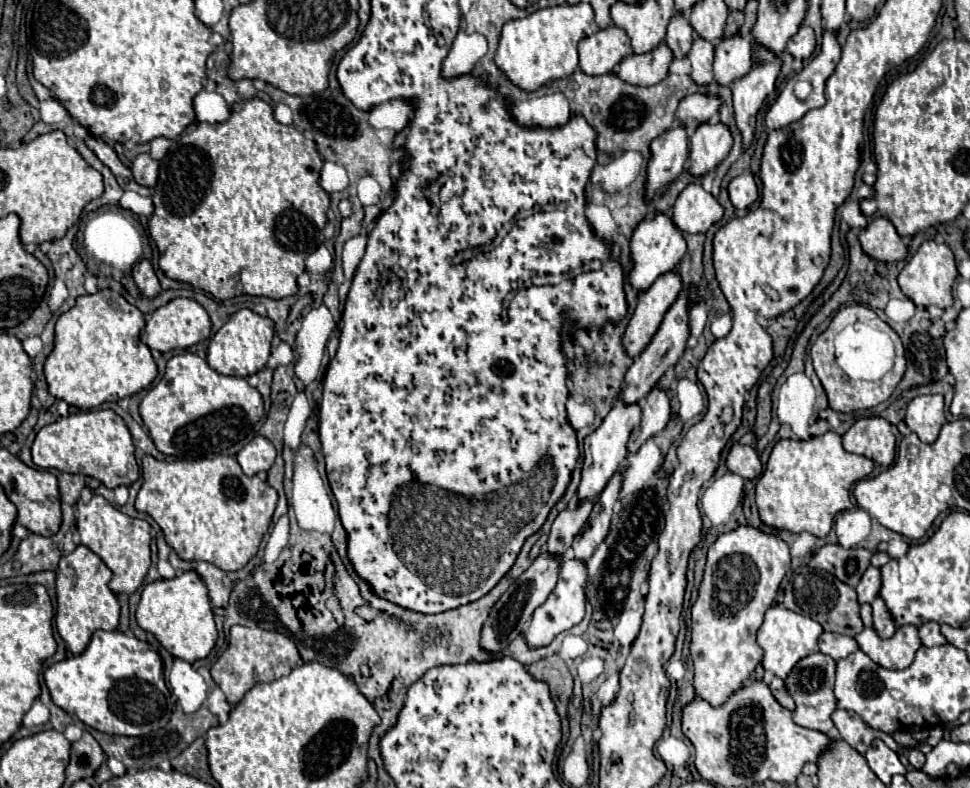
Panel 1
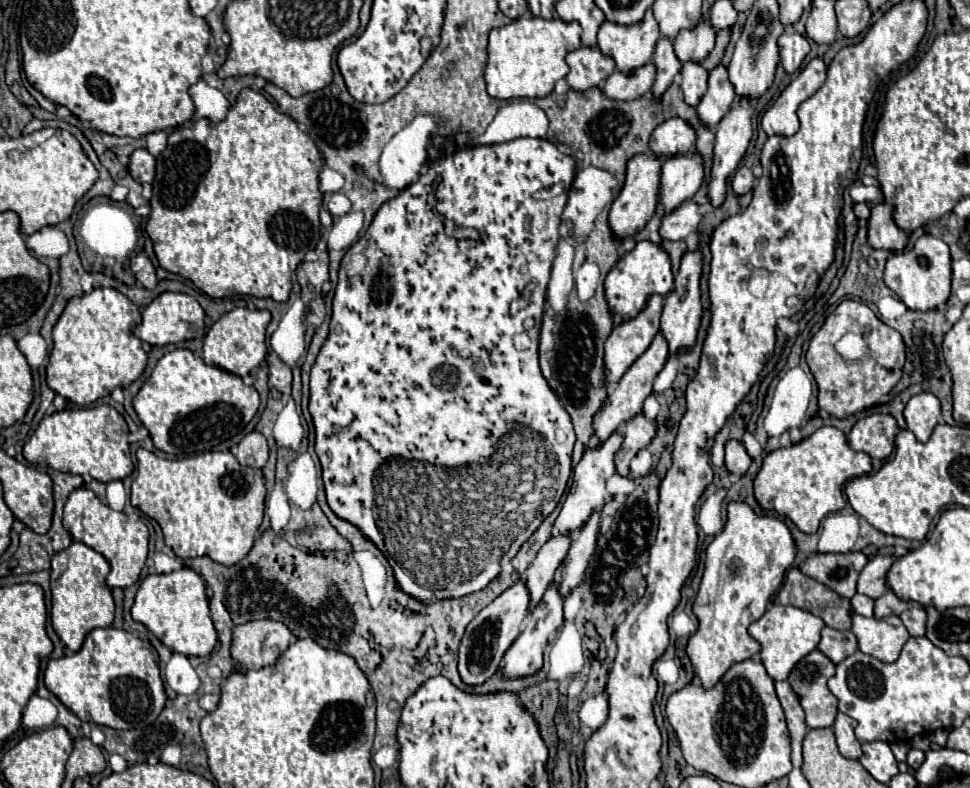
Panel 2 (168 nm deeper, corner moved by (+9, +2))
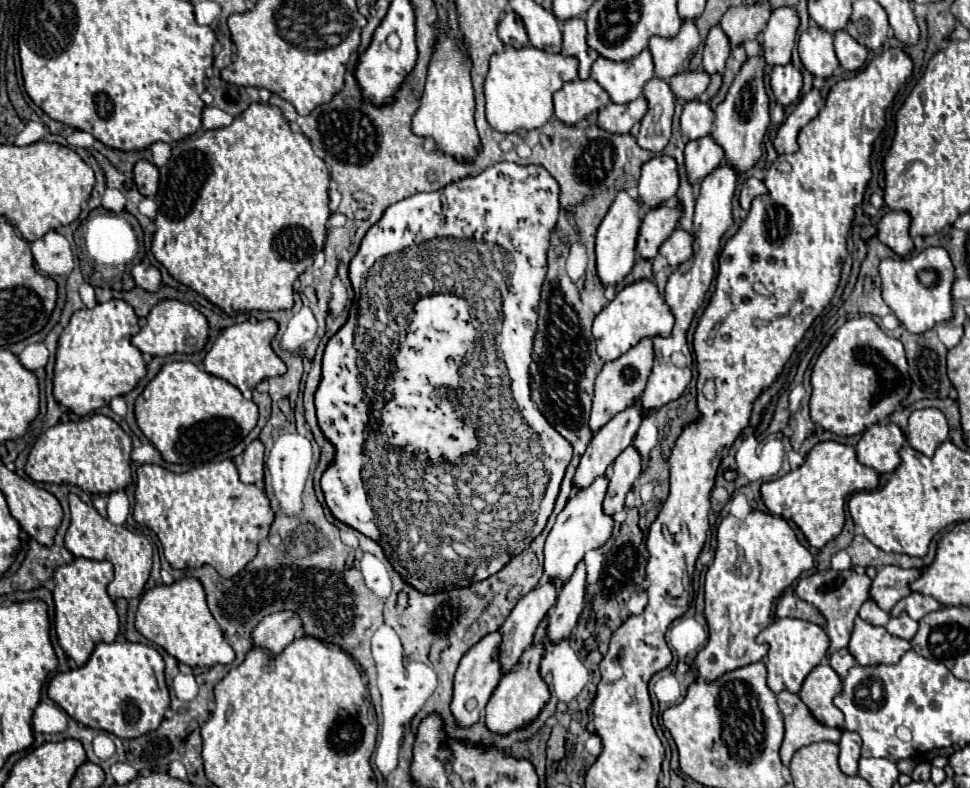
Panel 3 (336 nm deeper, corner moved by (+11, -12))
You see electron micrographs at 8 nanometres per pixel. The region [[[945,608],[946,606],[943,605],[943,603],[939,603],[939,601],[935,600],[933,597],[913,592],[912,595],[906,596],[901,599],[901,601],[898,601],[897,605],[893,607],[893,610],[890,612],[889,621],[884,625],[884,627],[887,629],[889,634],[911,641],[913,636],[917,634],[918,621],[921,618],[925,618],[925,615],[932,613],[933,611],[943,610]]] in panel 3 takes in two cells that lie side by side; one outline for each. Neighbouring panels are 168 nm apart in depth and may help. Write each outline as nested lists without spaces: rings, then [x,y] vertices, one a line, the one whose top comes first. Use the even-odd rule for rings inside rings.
[[[913,592],[912,595],[898,601],[897,605],[891,610],[890,616],[898,616],[906,613],[911,619],[918,622],[921,618],[925,618],[925,615],[945,608],[946,606],[943,603],[939,603],[933,597]]]
[[[904,613],[898,616],[890,616],[888,623],[886,623],[884,627],[889,634],[911,641],[913,636],[917,634],[918,622]]]

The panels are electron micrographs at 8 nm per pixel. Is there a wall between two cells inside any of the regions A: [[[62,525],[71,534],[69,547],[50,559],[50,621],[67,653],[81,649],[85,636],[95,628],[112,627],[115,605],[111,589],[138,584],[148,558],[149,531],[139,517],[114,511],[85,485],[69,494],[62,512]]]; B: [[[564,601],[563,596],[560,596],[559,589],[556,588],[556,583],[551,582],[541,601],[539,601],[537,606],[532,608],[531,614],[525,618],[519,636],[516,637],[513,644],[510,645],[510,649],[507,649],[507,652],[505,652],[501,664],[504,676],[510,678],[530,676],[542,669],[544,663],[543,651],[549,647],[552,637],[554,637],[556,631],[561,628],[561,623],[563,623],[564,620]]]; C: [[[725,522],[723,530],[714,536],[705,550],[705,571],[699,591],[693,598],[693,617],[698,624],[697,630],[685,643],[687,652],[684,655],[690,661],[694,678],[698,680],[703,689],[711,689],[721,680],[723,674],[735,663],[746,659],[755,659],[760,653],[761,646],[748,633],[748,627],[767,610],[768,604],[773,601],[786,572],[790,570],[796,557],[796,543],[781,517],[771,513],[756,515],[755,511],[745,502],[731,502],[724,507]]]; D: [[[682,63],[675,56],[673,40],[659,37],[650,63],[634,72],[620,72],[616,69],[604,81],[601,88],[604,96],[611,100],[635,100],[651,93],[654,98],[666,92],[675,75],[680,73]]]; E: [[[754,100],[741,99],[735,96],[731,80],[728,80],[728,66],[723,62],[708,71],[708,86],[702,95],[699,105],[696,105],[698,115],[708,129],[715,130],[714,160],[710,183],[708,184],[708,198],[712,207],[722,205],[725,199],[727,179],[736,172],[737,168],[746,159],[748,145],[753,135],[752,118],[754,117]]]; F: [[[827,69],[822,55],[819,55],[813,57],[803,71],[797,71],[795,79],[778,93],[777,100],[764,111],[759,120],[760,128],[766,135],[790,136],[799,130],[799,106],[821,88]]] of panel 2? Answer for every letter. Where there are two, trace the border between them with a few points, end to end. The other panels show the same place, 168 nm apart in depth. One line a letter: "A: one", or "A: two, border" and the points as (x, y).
A: two, border (72, 540), (84, 542), (106, 560), (109, 572), (105, 577), (105, 584), (110, 589)
B: one
C: one
D: two, border (652, 60), (655, 65), (655, 78), (650, 90), (651, 92)
E: two, border (736, 96), (725, 114), (715, 125), (715, 129)
F: one

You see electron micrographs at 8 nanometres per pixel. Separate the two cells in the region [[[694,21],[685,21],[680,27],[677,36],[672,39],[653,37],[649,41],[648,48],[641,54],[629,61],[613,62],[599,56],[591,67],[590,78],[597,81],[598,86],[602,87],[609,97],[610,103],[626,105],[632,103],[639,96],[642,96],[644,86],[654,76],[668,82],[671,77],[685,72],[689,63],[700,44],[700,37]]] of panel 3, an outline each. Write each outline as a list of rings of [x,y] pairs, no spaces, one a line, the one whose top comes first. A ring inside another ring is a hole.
[[[685,21],[672,39],[651,38],[648,51],[653,58],[654,76],[668,82],[671,77],[685,72],[698,52],[699,36],[694,21]]]
[[[645,48],[629,61],[613,62],[599,56],[591,67],[590,78],[597,81],[610,103],[626,105],[642,96],[644,86],[654,77],[653,58]]]

